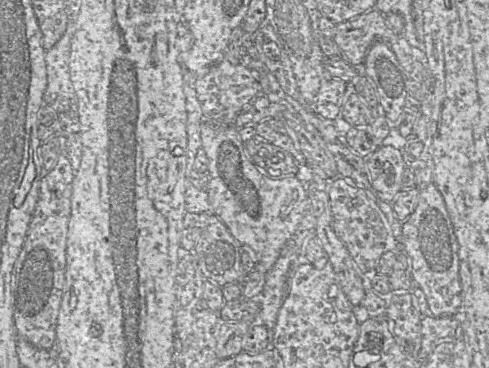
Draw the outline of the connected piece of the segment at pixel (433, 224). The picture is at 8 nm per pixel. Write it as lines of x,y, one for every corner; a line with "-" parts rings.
434,182
420,191
414,212
402,223
400,248
409,256
412,278
425,293
431,315
459,316
460,320
462,286
458,241
444,198

